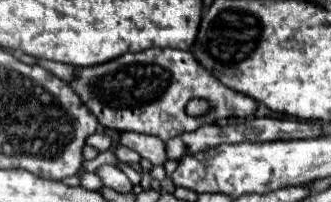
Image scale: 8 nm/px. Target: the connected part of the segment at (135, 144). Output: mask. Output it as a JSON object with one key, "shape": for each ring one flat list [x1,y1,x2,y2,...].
{"shape":[[121,133,119,143,137,151,143,159,149,159,153,165,163,165,167,161,165,145,159,137,143,133]]}

